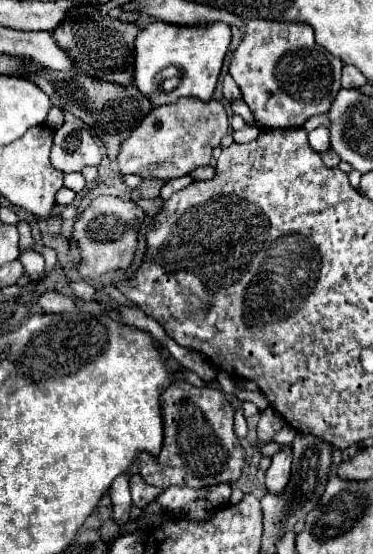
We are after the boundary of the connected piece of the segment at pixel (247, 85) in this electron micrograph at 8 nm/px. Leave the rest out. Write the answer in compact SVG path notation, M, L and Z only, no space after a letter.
M249 19L229 73L241 89L259 127L301 127L309 117L327 113L341 89L343 61L313 41L307 23Z

